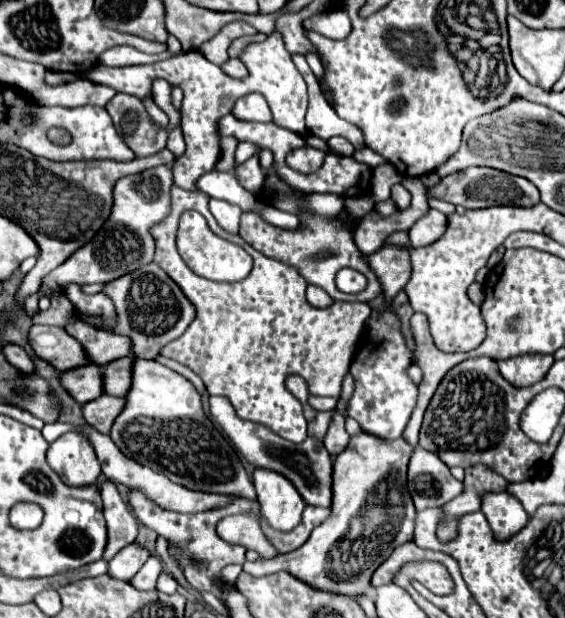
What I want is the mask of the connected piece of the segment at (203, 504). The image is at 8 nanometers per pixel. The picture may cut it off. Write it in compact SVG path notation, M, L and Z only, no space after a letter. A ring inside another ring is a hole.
M87 427L83 431L87 435L87 439L91 441L95 453L97 453L97 459L103 467L103 475L109 479L109 481L117 481L129 489L137 489L141 491L147 499L151 499L155 505L159 505L161 509L167 509L167 511L175 511L175 513L201 513L201 511L207 511L207 509L219 509L223 505L227 505L227 501L233 501L235 497L231 495L217 495L217 493L203 493L203 491L191 491L191 489L185 489L183 485L177 485L173 481L169 481L167 477L163 477L161 473L155 473L151 469L147 469L145 465L139 465L137 461L131 461L129 457L125 457L117 447L115 443L111 441L109 435L103 435L99 433L97 429L93 427Z

